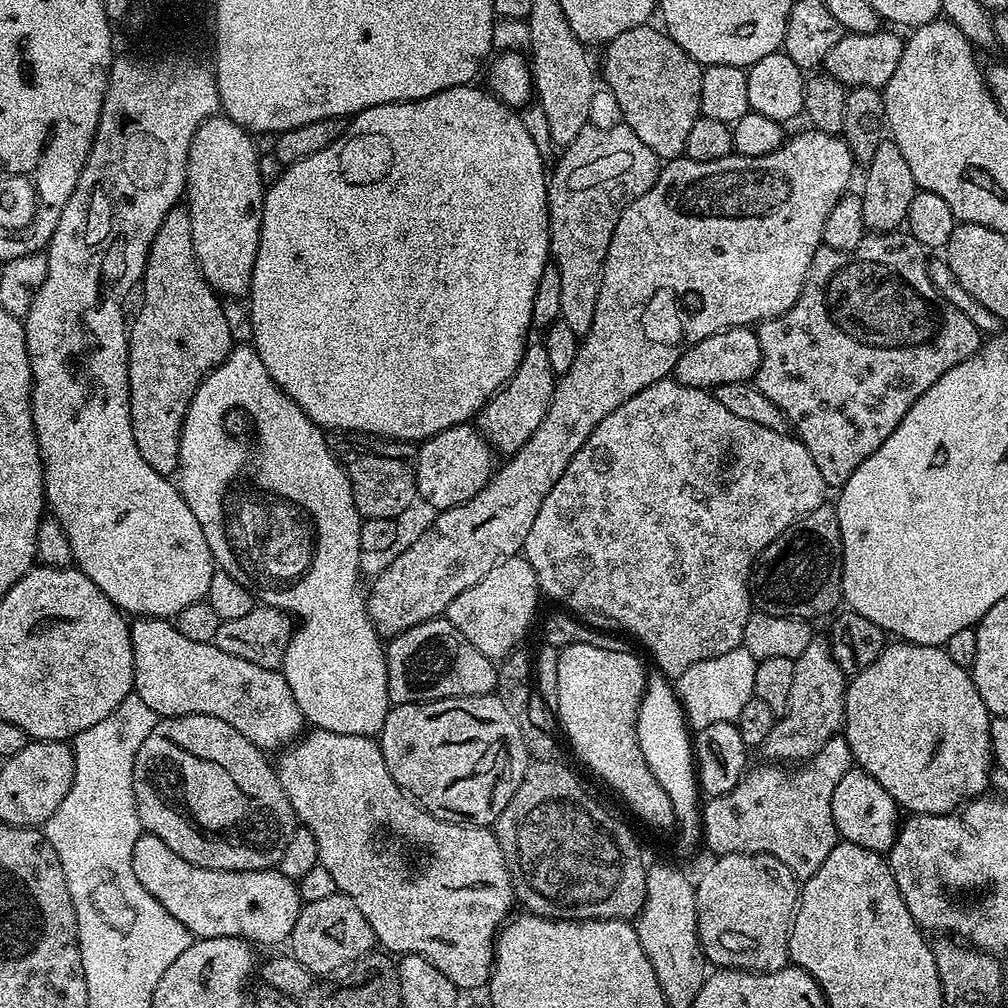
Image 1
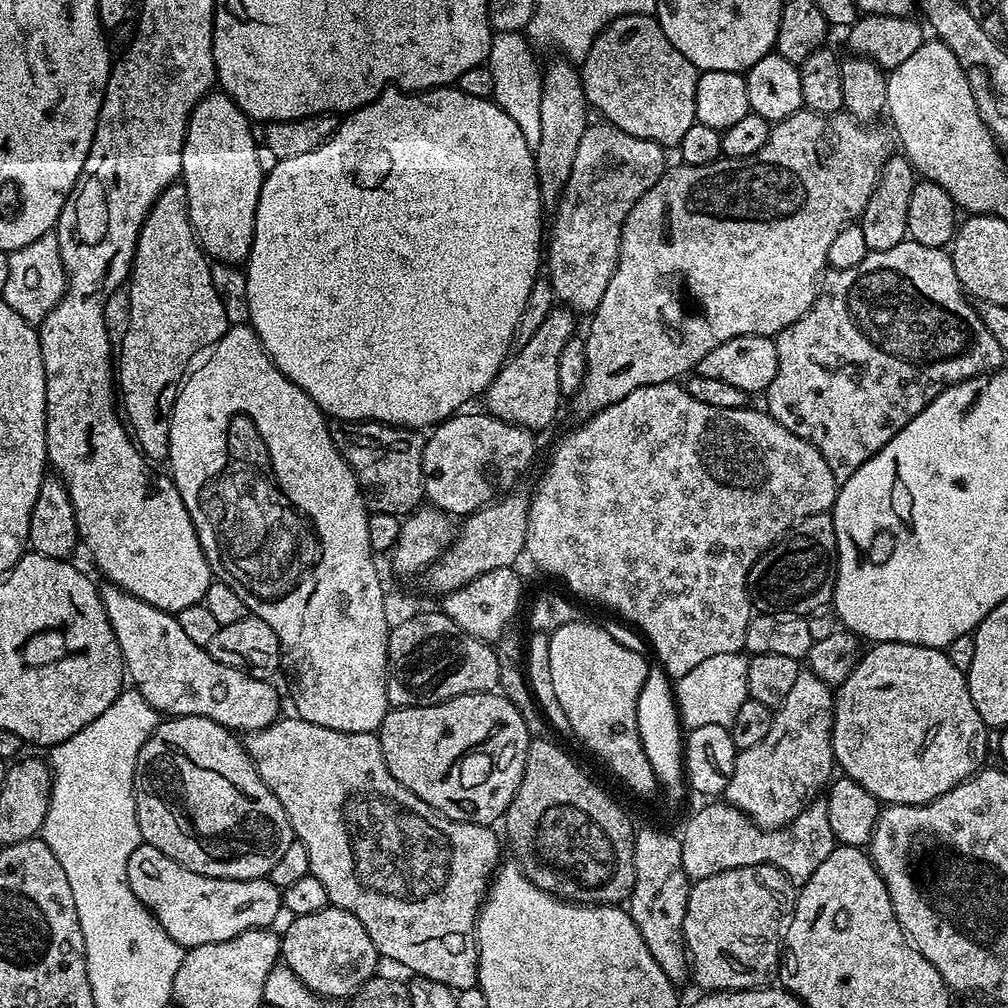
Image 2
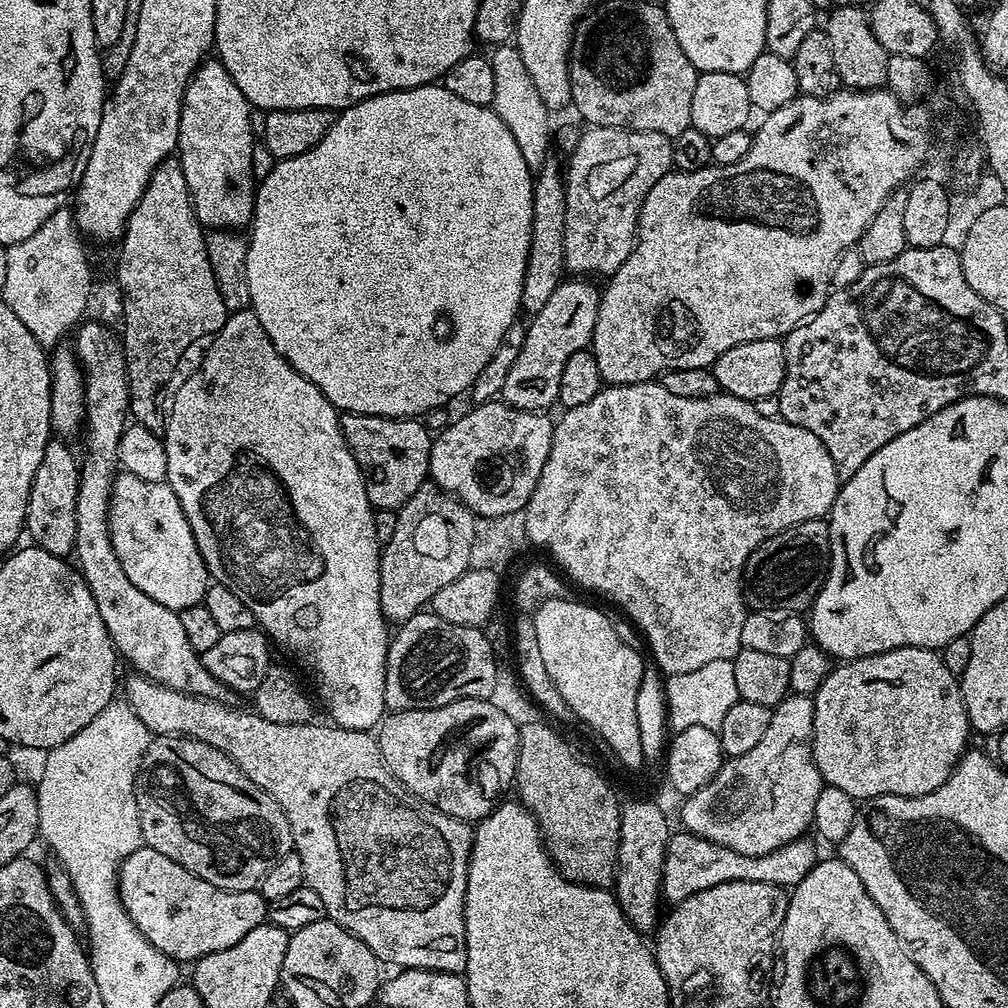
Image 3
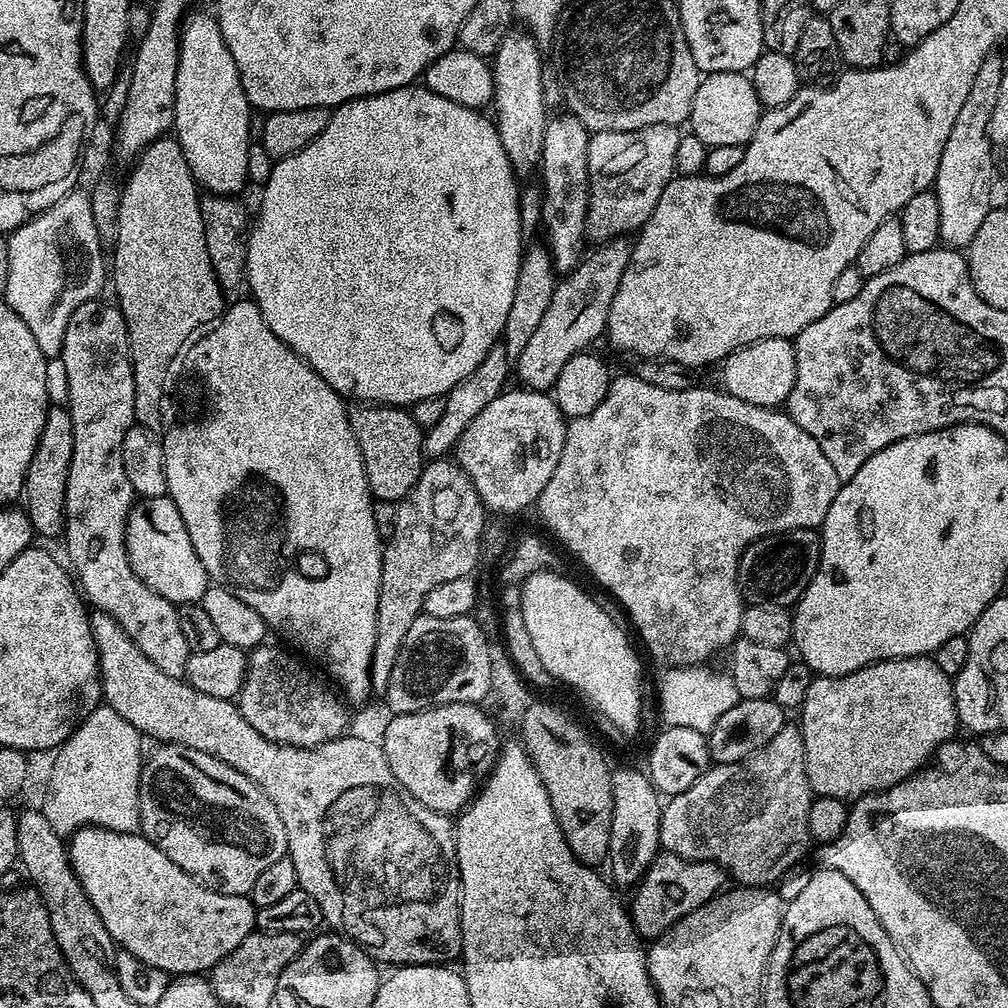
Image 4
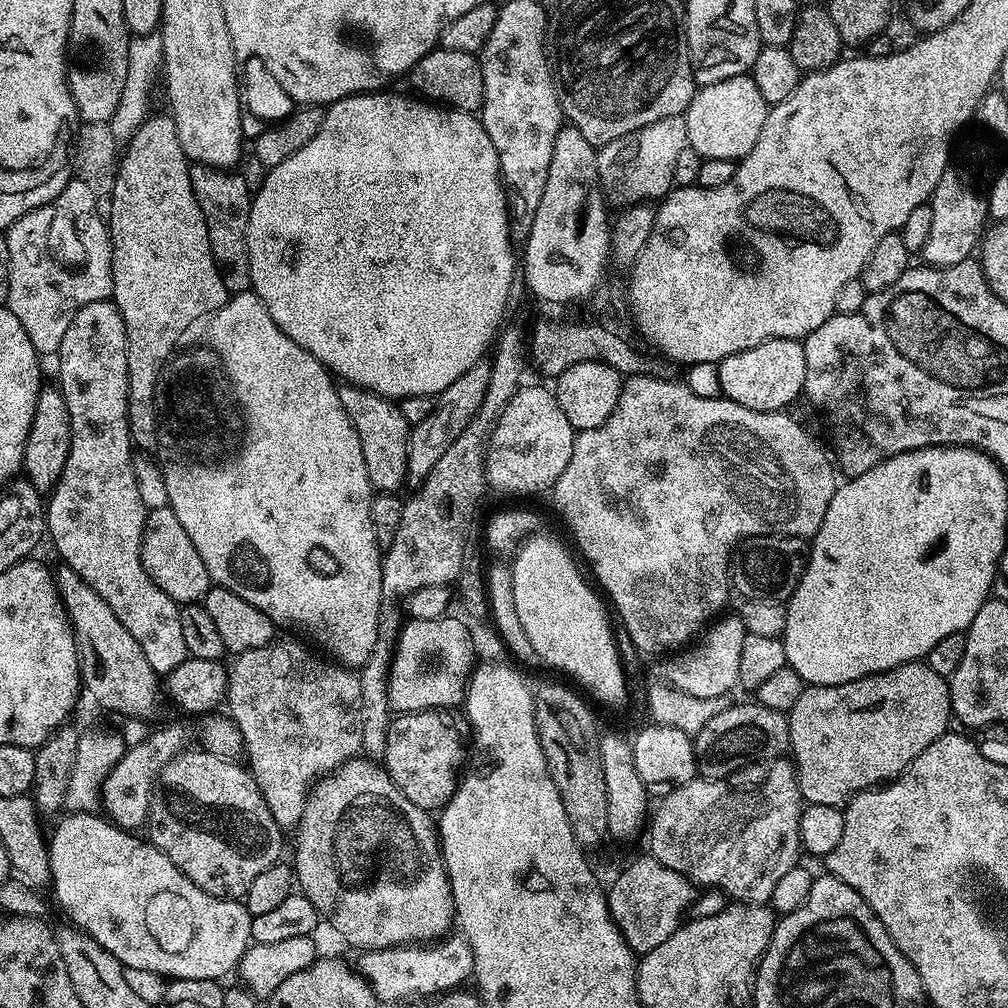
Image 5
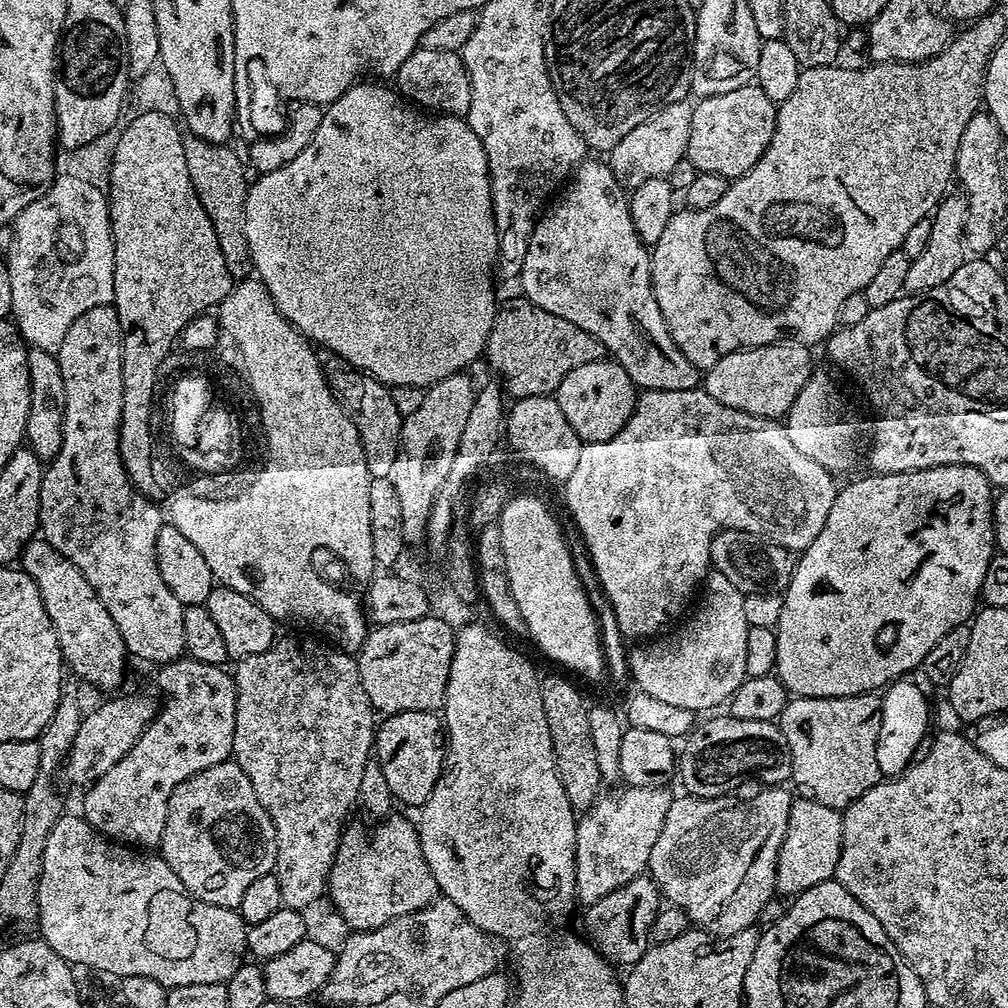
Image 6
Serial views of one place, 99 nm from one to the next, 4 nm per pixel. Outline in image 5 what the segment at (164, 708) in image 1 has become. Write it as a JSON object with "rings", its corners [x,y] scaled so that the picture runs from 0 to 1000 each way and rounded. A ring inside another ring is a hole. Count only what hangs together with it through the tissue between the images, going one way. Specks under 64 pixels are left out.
{"rings":[[[110,297],[89,300],[73,312],[69,327],[62,334],[62,343],[58,350],[60,356],[60,378],[58,384],[65,395],[69,407],[71,424],[71,441],[65,454],[65,462],[52,483],[46,496],[46,528],[52,532],[52,540],[61,552],[63,559],[73,565],[87,578],[113,605],[117,617],[129,625],[133,637],[141,641],[145,657],[157,669],[166,669],[173,665],[185,653],[181,637],[180,600],[167,592],[152,577],[149,569],[141,562],[141,538],[143,520],[147,516],[148,506],[144,504],[141,493],[137,490],[137,478],[134,476],[131,457],[133,441],[127,429],[127,364],[125,351],[127,336],[121,312]]]}

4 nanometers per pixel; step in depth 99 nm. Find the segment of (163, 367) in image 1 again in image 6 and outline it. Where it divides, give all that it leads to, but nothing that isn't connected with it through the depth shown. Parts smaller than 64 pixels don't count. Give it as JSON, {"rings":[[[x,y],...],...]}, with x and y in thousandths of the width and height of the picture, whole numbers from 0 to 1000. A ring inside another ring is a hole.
{"rings":[[[145,112],[132,114],[127,124],[124,122],[118,128],[116,148],[113,149],[112,165],[109,169],[108,183],[105,189],[107,196],[107,215],[111,217],[111,242],[113,243],[113,296],[111,302],[117,312],[119,320],[119,346],[121,347],[121,411],[119,412],[119,453],[123,464],[127,467],[129,478],[142,492],[156,493],[155,480],[152,480],[151,469],[148,463],[148,435],[147,435],[147,405],[150,397],[151,378],[154,377],[155,363],[159,360],[163,349],[169,347],[168,337],[175,331],[181,331],[194,313],[201,313],[207,308],[215,305],[228,292],[231,284],[231,276],[228,268],[224,268],[224,256],[220,256],[220,248],[216,244],[216,232],[212,232],[212,224],[200,204],[196,200],[196,192],[192,188],[192,181],[188,181],[188,169],[185,169],[185,149],[183,148],[184,132],[180,124],[172,116],[159,112]]]}

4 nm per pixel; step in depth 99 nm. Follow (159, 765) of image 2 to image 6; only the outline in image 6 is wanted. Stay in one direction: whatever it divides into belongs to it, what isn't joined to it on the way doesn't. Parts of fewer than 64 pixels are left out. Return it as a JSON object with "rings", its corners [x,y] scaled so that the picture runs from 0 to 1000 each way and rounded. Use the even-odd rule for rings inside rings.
{"rings":[[[223,756],[192,768],[177,779],[173,788],[169,788],[165,823],[161,823],[157,845],[169,863],[177,867],[181,879],[185,879],[189,889],[212,899],[237,902],[244,882],[255,871],[267,868],[274,860],[274,824],[260,796],[256,796],[256,788],[252,788],[248,772],[244,772],[234,757]]]}

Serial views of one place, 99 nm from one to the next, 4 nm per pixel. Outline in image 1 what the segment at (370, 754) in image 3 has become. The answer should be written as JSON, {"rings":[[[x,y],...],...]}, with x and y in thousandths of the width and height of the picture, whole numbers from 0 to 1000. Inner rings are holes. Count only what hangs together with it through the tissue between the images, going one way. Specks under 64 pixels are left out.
{"rings":[[[310,724],[285,739],[277,750],[278,758],[276,754],[274,771],[278,774],[280,784],[284,784],[284,792],[292,804],[295,814],[310,824],[312,835],[315,835],[316,857],[323,859],[323,863],[327,863],[333,884],[339,886],[340,889],[346,889],[351,895],[351,899],[355,899],[355,903],[359,903],[359,911],[363,911],[363,915],[367,915],[367,923],[373,929],[373,937],[386,945],[393,944],[392,946],[397,948],[423,950],[423,954],[435,958],[435,962],[438,962],[438,966],[442,966],[442,970],[446,970],[446,974],[450,974],[452,980],[457,982],[479,981],[488,968],[488,953],[494,922],[505,912],[506,906],[509,904],[509,902],[507,903],[508,897],[510,898],[508,868],[504,866],[504,856],[498,847],[498,839],[494,839],[491,824],[487,820],[470,821],[466,817],[447,817],[435,813],[434,810],[427,809],[401,783],[395,780],[395,776],[391,776],[387,764],[383,764],[383,752],[379,752],[379,744],[370,731],[343,728],[342,726]]]}

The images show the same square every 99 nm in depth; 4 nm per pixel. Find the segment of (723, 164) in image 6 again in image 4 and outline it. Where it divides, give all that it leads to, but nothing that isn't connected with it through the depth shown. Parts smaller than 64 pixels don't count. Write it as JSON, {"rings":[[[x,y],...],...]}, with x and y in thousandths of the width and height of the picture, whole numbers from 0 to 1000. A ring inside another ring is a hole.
{"rings":[[[704,71],[695,78],[692,89],[688,93],[688,101],[682,122],[687,123],[686,134],[696,137],[696,141],[702,148],[708,145],[732,145],[733,143],[741,144],[745,139],[755,114],[756,104],[746,84],[745,74],[738,71]]]}

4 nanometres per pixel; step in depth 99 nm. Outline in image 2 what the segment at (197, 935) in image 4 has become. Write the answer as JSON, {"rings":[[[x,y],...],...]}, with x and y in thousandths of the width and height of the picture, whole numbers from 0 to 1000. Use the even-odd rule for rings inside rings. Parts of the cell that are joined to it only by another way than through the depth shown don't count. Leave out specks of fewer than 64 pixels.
{"rings":[[[139,836],[129,847],[127,856],[127,878],[129,883],[151,905],[151,910],[159,916],[161,923],[173,931],[184,942],[192,938],[204,938],[208,935],[224,935],[236,927],[249,921],[266,921],[280,905],[280,885],[273,881],[269,873],[221,873],[220,871],[204,871],[200,867],[192,867],[192,863],[185,863],[173,851],[165,851],[161,843],[153,843],[153,839]]]}

